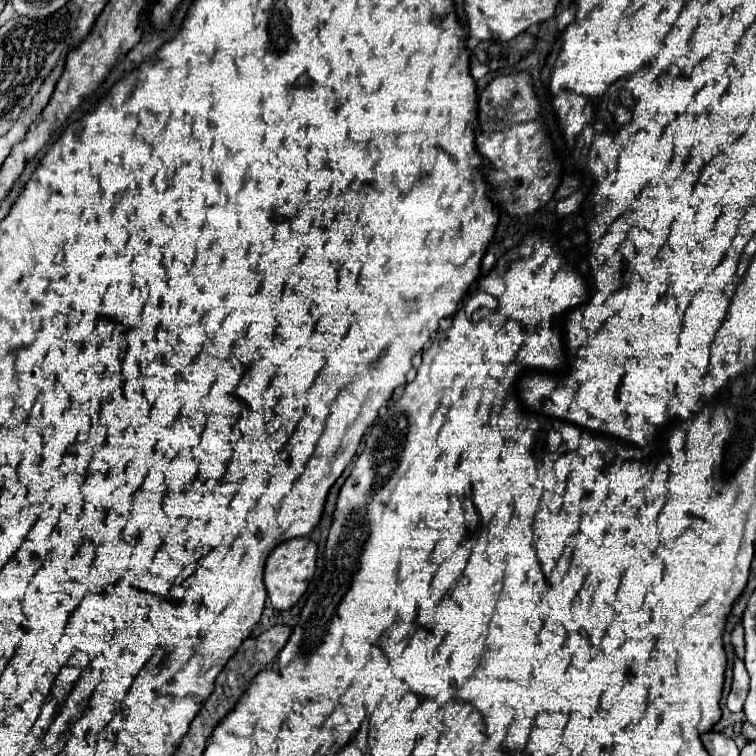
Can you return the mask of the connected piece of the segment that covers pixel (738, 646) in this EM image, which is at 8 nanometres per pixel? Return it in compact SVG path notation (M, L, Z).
M738 622L732 630L732 644L734 644L734 650L738 652L738 656L742 658L744 656L744 626L742 626L742 622Z

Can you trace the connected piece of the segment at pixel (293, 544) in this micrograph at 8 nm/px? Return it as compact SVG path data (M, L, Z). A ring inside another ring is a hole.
M292 538L272 550L272 554L266 560L264 584L274 608L278 610L290 608L302 598L302 594L308 590L310 580L316 572L316 558L318 558L318 546L310 538Z

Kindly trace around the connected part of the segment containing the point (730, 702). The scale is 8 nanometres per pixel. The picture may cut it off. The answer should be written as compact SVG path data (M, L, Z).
M736 658L736 662L734 662L732 688L730 688L730 694L726 698L726 706L728 706L730 712L740 712L742 710L742 704L744 704L746 694L748 694L748 682L750 682L750 676L746 672L744 660Z

